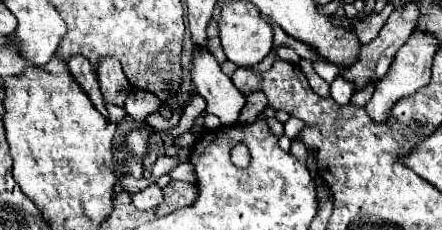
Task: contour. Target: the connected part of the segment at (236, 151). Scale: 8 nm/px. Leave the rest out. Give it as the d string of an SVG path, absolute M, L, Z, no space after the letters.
M238 144L231 151L232 163L239 168L246 168L250 163L250 154L245 144Z

